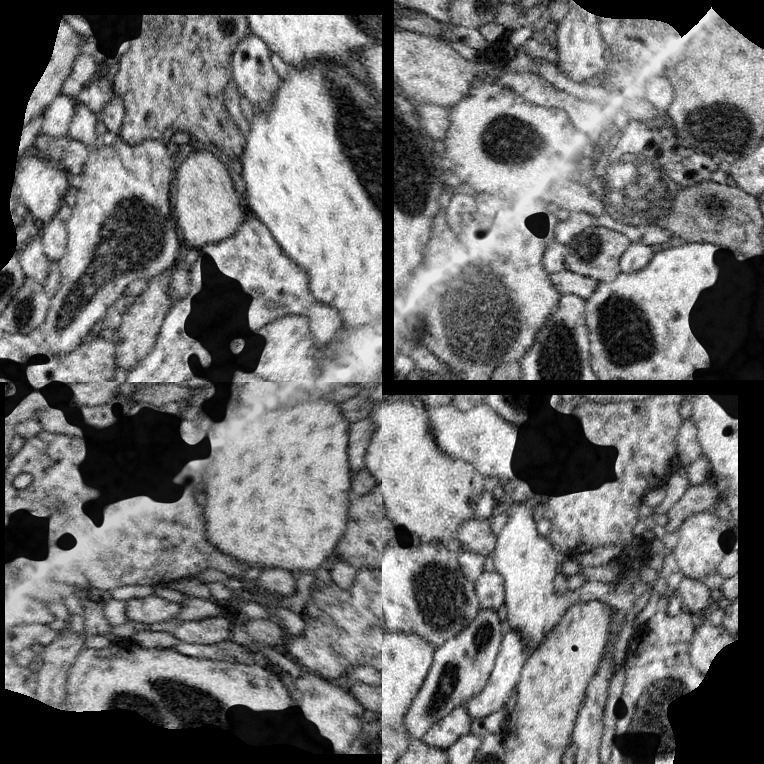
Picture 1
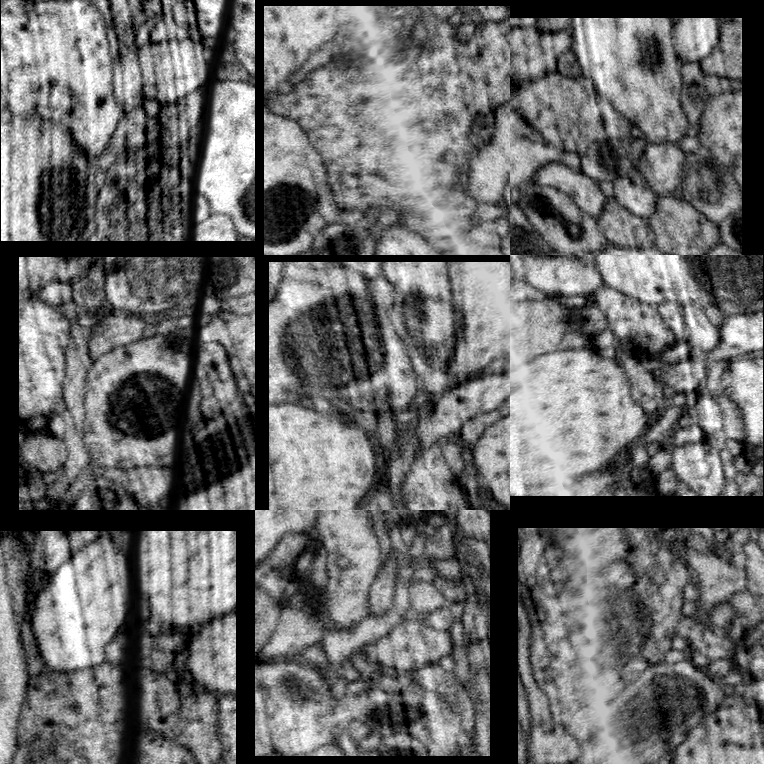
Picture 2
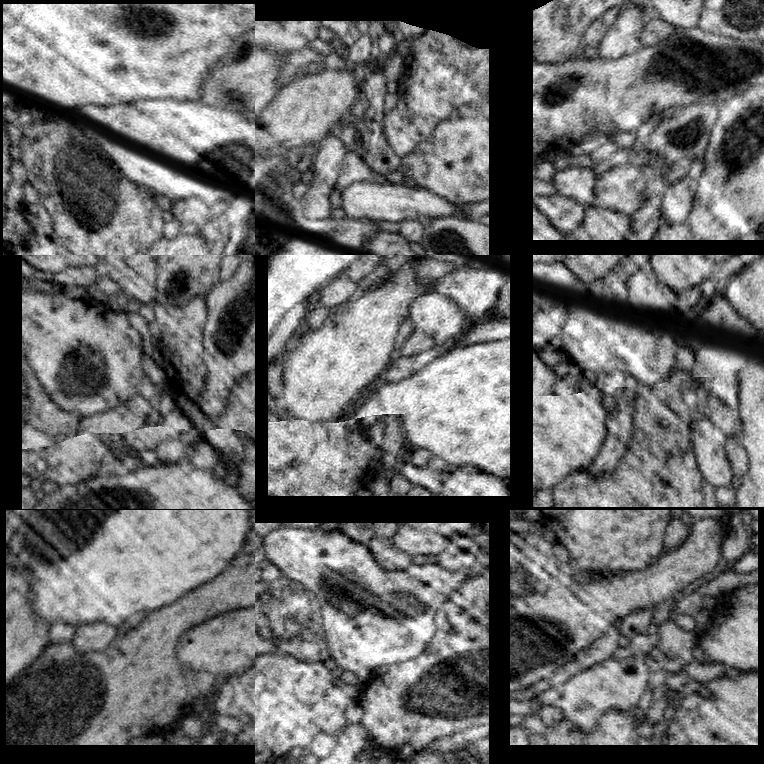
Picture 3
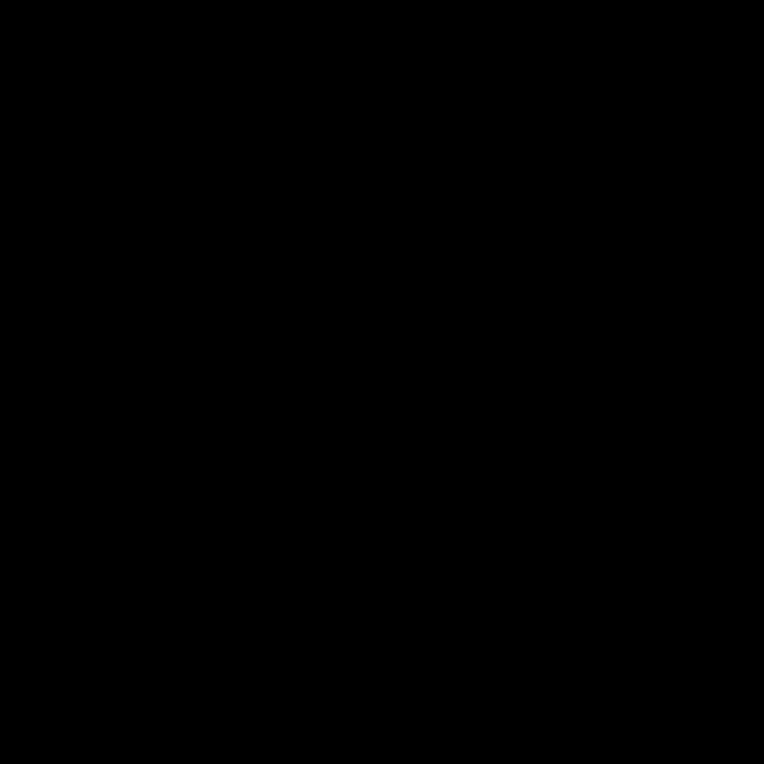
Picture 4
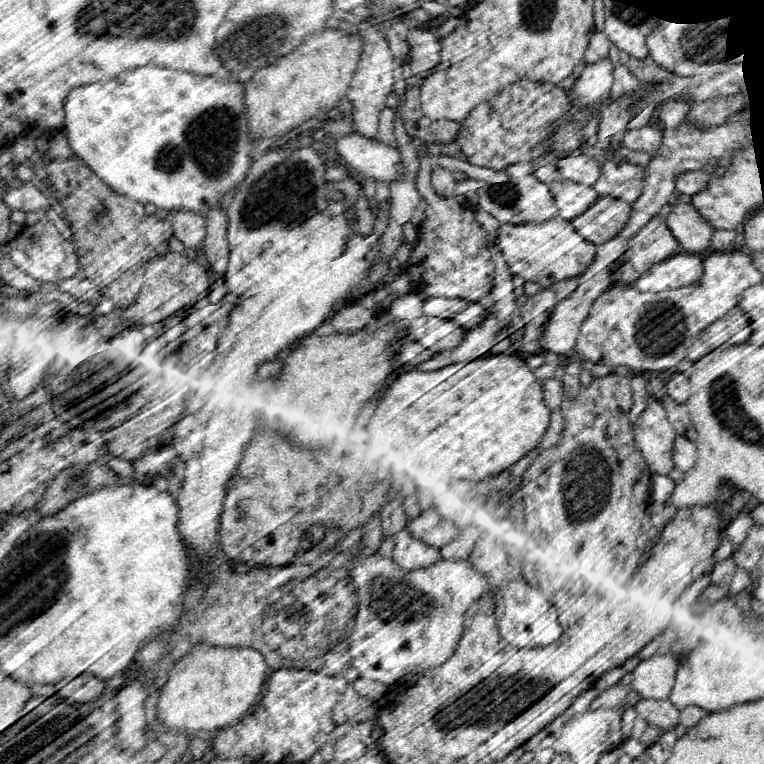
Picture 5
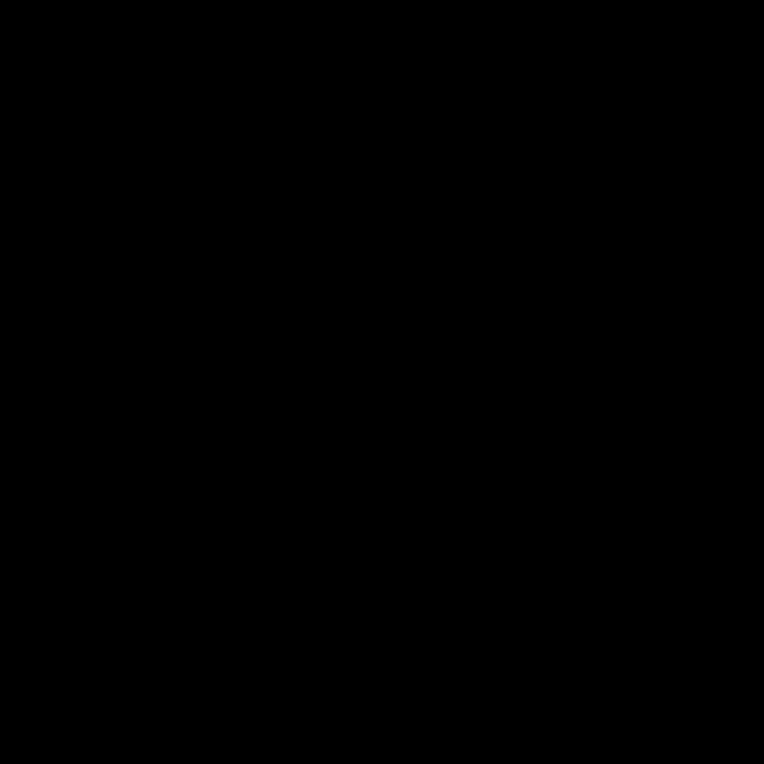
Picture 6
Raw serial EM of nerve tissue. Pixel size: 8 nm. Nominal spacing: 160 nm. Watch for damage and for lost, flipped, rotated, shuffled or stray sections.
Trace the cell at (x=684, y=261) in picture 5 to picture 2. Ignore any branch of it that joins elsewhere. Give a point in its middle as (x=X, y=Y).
(x=744, y=333)

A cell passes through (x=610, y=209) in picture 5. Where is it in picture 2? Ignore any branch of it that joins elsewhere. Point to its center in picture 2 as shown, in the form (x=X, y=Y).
(x=679, y=230)

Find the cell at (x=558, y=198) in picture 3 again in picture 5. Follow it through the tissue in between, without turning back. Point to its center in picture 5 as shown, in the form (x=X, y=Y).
(x=573, y=198)

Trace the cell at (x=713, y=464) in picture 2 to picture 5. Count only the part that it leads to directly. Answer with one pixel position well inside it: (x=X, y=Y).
(x=656, y=439)

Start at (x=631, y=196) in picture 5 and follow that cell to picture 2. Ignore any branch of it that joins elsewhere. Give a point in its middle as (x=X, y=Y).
(x=661, y=168)

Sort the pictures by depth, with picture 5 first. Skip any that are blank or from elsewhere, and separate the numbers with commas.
5, 3, 1, 2

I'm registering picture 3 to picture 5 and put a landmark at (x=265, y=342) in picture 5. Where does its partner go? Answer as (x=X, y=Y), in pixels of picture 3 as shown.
(x=250, y=341)

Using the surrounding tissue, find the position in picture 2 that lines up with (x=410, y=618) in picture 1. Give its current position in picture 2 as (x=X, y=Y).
(x=562, y=261)

